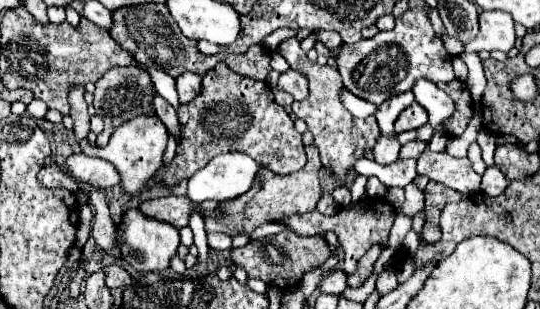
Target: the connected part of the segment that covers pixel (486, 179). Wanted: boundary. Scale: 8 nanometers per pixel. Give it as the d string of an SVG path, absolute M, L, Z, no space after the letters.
M493 165L493 167L487 167L487 171L483 173L483 181L481 181L481 191L485 195L499 195L505 191L505 187L509 185L509 181L505 179L505 175Z

